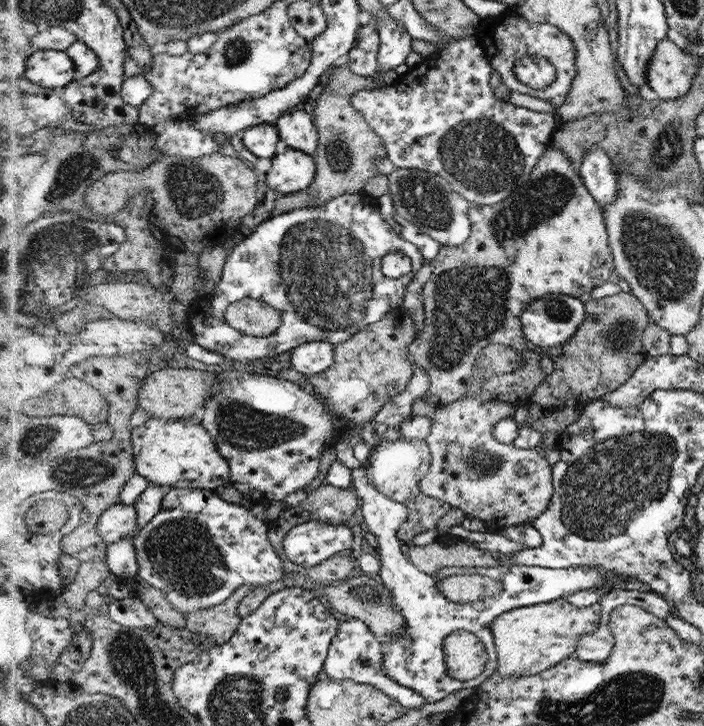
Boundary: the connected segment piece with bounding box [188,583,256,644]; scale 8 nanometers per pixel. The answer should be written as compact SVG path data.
M254 583L239 588L224 604L198 609L190 614L188 628L194 633L212 638L218 644L232 640L240 628L243 616L239 613L241 602L256 590Z

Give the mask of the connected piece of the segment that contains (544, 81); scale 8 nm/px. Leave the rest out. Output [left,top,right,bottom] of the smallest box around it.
[515,57,555,91]

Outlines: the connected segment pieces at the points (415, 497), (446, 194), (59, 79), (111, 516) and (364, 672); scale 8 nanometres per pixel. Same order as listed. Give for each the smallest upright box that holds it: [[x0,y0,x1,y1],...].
[[365,439,451,542],[388,168,472,247],[25,50,79,91],[97,503,139,544],[324,619,424,709]]

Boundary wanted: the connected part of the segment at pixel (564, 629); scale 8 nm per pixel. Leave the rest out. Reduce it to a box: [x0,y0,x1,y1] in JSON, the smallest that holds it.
[492,597,602,678]

